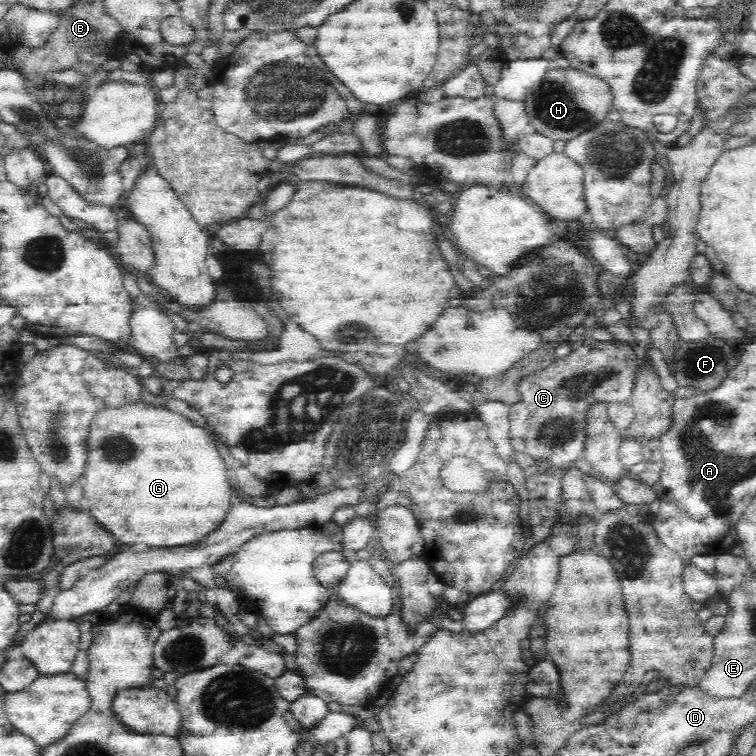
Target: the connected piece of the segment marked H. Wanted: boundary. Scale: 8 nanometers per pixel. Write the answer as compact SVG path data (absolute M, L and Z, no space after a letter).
M552 67L533 86L523 103L532 130L555 141L568 141L606 120L606 114L613 110L613 94L608 83L597 76L572 67Z

